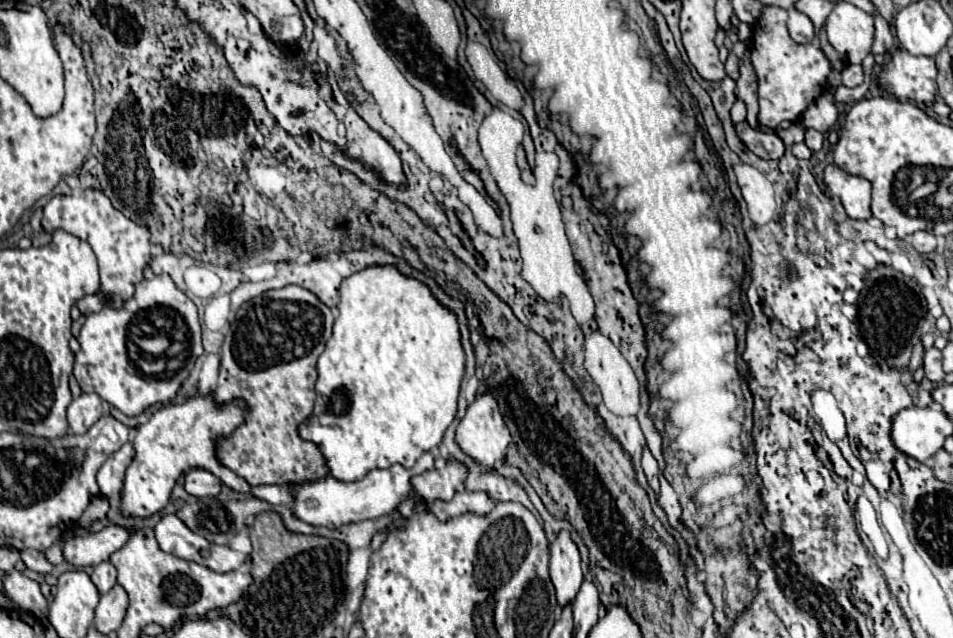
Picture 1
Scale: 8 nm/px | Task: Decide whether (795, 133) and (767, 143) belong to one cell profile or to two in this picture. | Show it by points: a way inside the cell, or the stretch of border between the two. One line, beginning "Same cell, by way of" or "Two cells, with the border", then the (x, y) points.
Two cells, with the border (774, 132), (784, 142), (785, 147)

